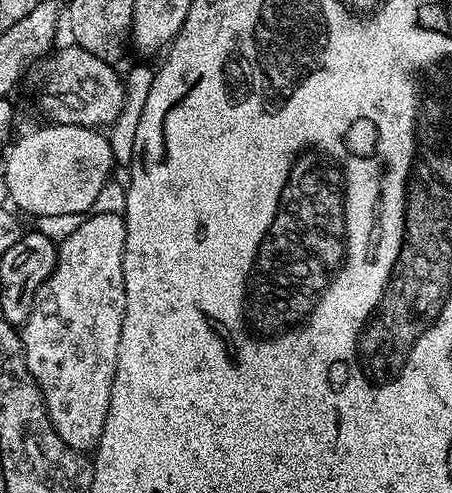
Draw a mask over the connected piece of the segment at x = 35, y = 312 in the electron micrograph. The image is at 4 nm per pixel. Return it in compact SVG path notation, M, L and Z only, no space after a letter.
M92 212L80 220L77 231L58 242L55 269L41 283L29 311L29 319L21 327L25 363L37 383L49 419L69 447L90 454L101 439L105 415L109 415L109 399L113 391L113 375L117 371L117 347L121 343L121 323L125 319L125 283L123 256L127 224L117 213Z

